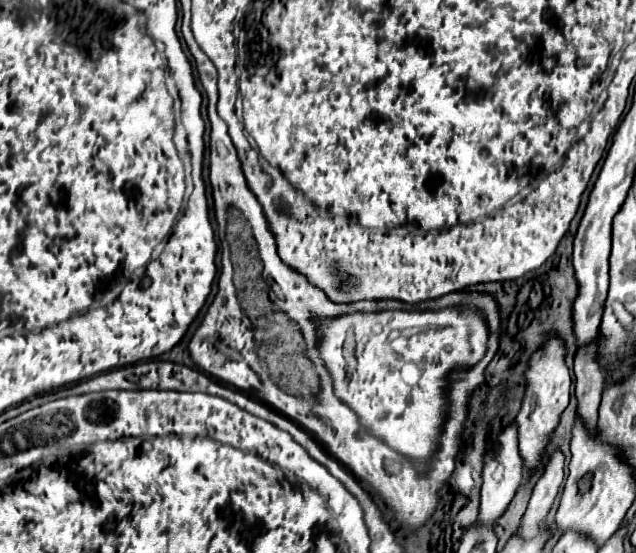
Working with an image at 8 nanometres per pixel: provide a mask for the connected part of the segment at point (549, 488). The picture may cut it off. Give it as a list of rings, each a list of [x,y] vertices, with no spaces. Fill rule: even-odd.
[[[554,449],[548,463],[544,465],[540,479],[534,485],[528,509],[522,517],[522,533],[526,537],[532,537],[538,533],[538,523],[550,511],[554,497],[560,489],[560,483],[564,479],[564,465],[566,465],[566,455],[562,453],[562,449]]]

